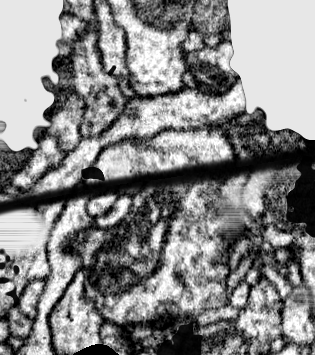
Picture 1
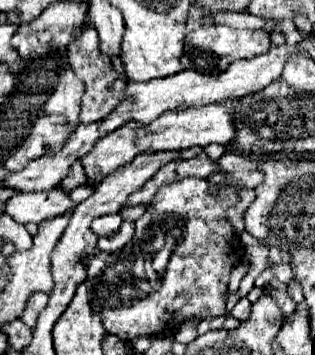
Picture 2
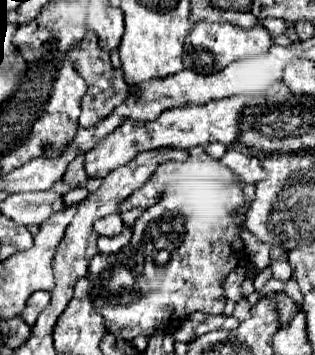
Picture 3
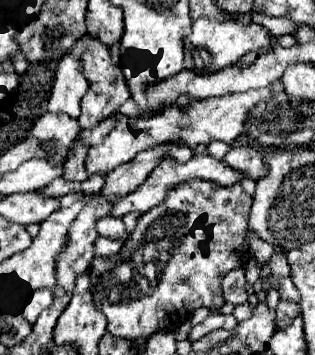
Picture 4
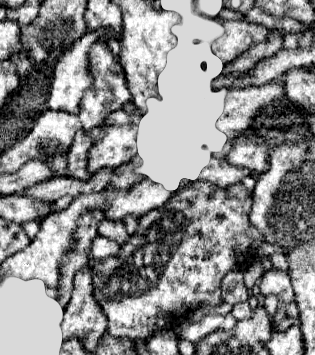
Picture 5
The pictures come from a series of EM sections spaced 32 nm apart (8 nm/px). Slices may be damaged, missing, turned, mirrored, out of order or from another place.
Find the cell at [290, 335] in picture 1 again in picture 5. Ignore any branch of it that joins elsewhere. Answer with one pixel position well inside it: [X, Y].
[287, 346]

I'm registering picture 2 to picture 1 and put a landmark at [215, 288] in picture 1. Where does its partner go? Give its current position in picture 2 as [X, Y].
[217, 301]

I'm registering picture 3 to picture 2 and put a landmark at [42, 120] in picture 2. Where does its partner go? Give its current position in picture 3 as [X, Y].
[42, 120]

